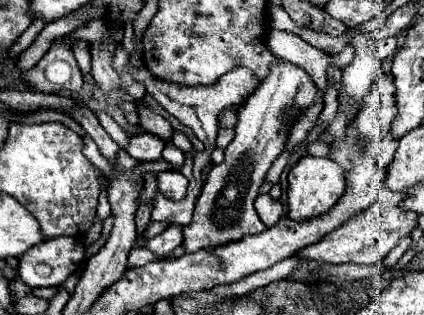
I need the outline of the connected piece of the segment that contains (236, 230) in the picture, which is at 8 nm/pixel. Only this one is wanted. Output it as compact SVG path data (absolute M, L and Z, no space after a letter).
M278 58L278 62L270 66L270 74L262 80L260 88L256 88L256 92L238 108L236 136L224 150L226 158L222 164L210 170L202 194L196 200L194 218L190 226L184 228L186 252L236 242L248 234L258 234L266 230L266 224L254 210L254 200L258 196L260 184L264 182L264 174L268 172L272 162L282 154L290 136L286 116L288 112L284 110L306 110L314 106L318 98L322 98L322 92L306 70L282 58Z

